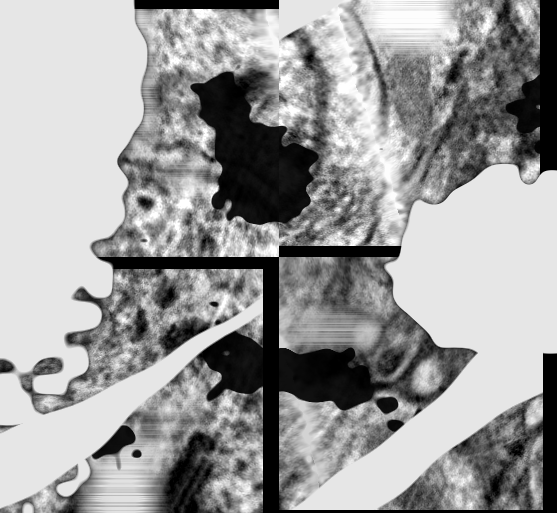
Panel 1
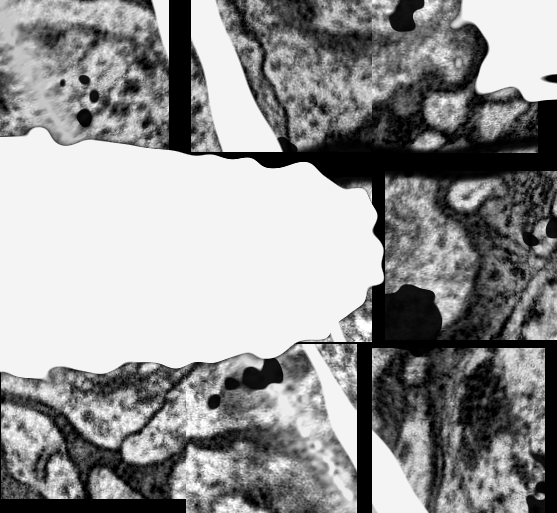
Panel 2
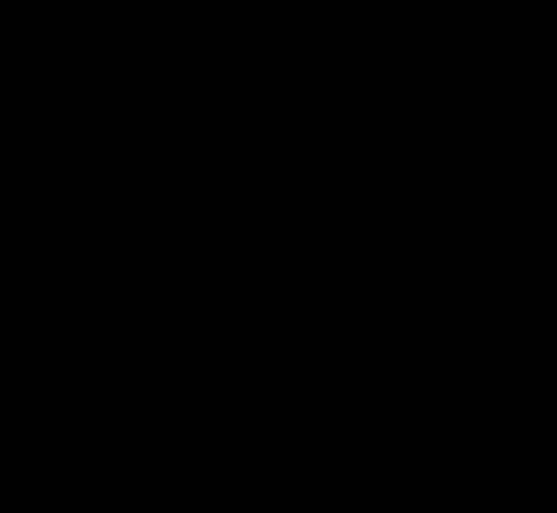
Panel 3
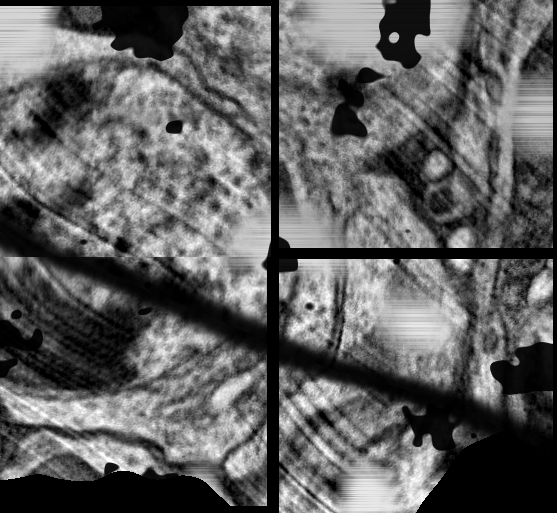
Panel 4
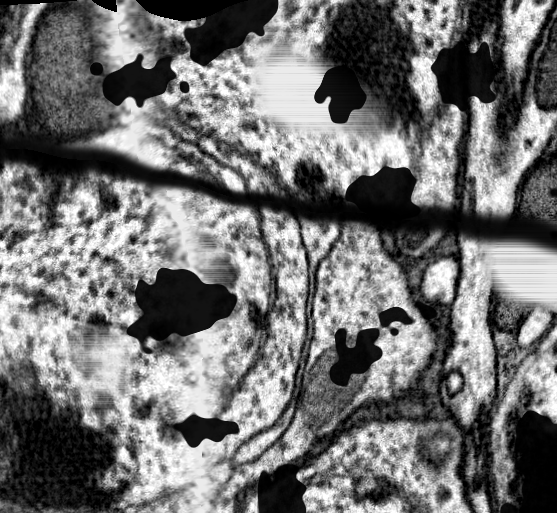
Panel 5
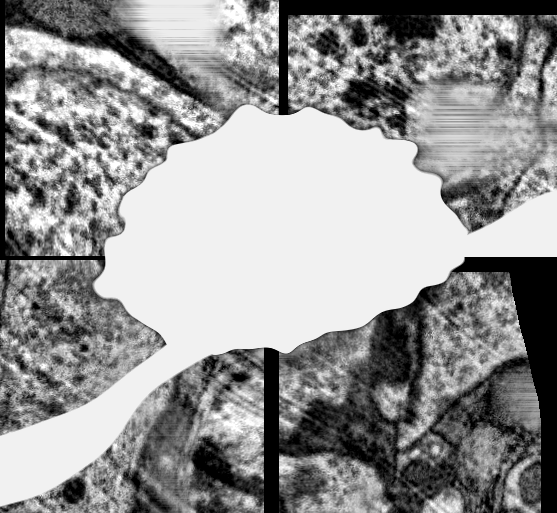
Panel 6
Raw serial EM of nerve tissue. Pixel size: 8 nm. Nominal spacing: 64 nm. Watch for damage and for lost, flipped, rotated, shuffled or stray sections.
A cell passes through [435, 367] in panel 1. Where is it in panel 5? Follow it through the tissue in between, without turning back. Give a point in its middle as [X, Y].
[441, 278]

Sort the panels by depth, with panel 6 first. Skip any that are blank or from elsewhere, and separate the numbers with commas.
6, 2, 1, 4, 5

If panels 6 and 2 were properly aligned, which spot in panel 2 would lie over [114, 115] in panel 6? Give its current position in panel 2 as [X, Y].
[101, 78]

